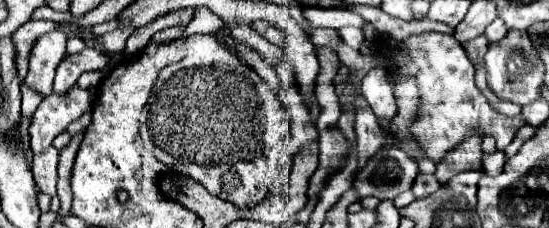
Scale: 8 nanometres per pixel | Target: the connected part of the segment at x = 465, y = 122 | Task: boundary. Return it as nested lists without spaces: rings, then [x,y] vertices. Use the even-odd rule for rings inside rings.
[[[428,32],[420,36],[410,36],[402,42],[394,38],[386,38],[382,42],[382,54],[394,58],[400,64],[398,76],[396,80],[392,80],[392,84],[396,84],[406,74],[416,76],[420,84],[424,106],[420,106],[418,124],[412,124],[412,134],[416,136],[416,140],[420,140],[422,148],[428,152],[428,156],[432,156],[434,162],[440,160],[440,156],[444,156],[448,148],[454,148],[456,142],[464,140],[464,136],[468,136],[468,132],[472,132],[474,128],[480,128],[480,134],[492,134],[498,142],[498,150],[504,150],[512,142],[516,130],[524,126],[524,120],[520,120],[520,116],[508,118],[490,108],[488,100],[474,84],[474,64],[466,58],[464,48],[452,38],[452,34]],[[400,44],[408,44],[408,52],[400,52]]]

